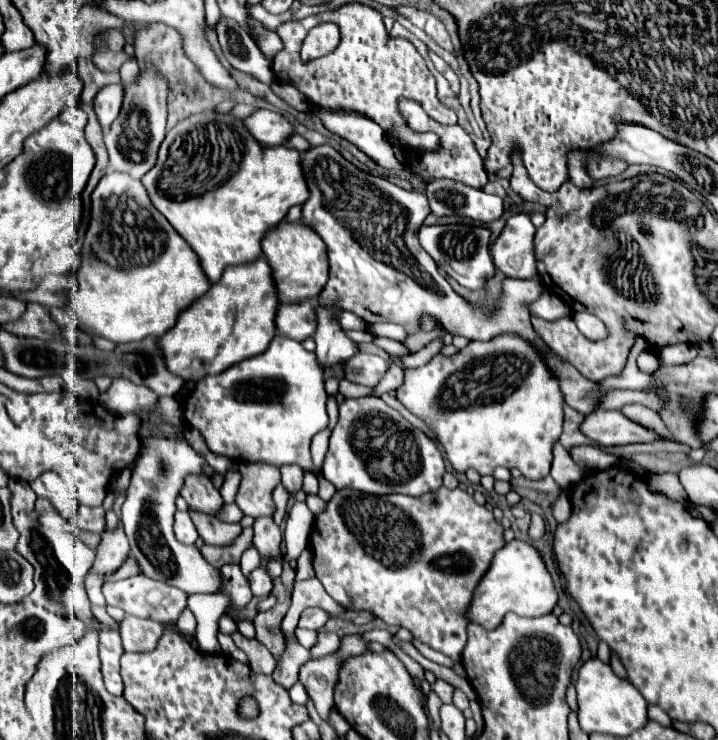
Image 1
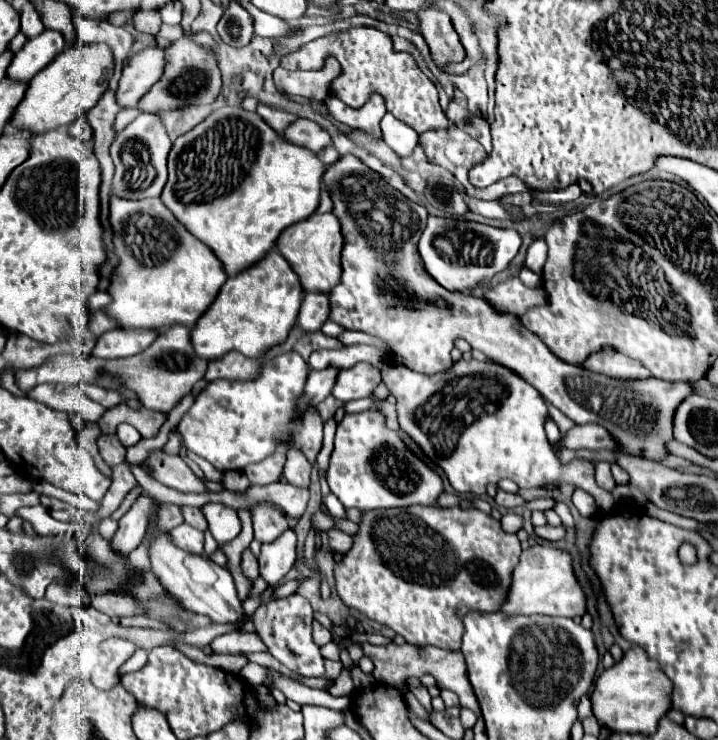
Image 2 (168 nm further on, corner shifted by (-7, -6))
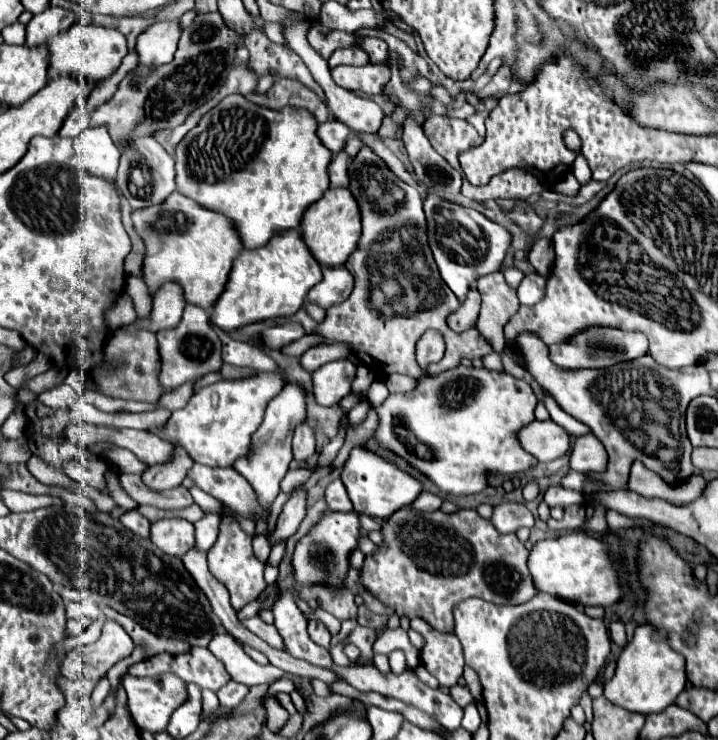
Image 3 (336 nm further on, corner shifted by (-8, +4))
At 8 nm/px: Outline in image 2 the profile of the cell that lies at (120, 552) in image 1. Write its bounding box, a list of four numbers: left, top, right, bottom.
[111,495,153,557]

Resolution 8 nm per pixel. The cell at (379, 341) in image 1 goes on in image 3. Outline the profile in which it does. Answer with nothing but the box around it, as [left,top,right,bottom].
[232,383,306,509]

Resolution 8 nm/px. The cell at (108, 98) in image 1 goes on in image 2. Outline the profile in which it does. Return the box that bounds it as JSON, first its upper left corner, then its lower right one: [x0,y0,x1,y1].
[115,47,163,109]

